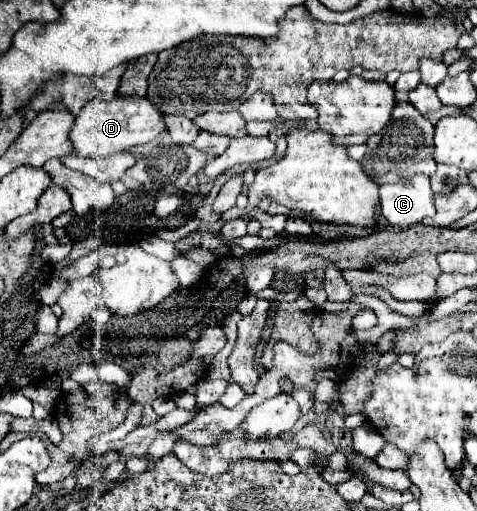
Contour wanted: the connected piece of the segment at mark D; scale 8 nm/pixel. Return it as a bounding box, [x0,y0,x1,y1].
[70,97,164,157]

